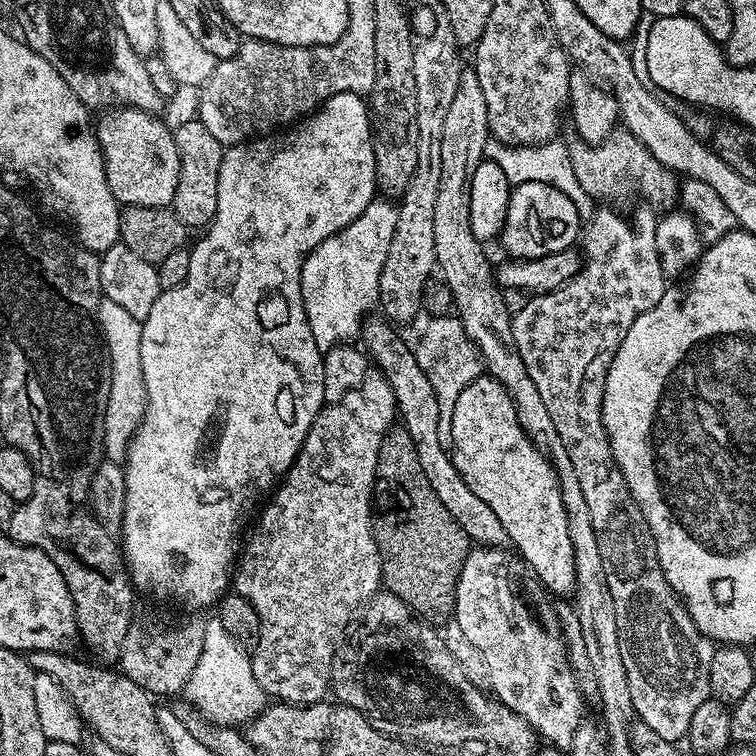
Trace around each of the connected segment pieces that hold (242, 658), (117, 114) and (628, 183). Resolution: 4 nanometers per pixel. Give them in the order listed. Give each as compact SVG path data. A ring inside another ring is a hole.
M217 636L217 646L228 652L220 652L216 656L212 646L204 647L202 658L198 658L198 666L194 666L194 674L190 674L190 682L186 682L182 696L210 723L244 726L266 707L266 693L262 686L258 686L258 678L254 678L254 670L249 664L249 653L227 636Z
M110 108L103 113L100 121L95 121L94 131L100 144L100 153L104 159L106 182L110 186L110 194L117 204L133 208L168 208L174 198L174 190L178 190L178 146L172 137L173 129L167 128L159 119L159 115L144 112L141 108Z
M613 130L600 144L586 144L579 138L573 141L568 144L568 157L574 166L574 178L578 178L578 186L582 186L586 195L600 202L616 202L612 200L630 195L633 188L642 199L649 200L644 202L657 204L660 210L671 209L677 203L677 173L662 167L634 134Z

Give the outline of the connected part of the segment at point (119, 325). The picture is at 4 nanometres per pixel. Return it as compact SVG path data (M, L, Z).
M101 299L97 310L97 322L103 343L108 349L109 366L112 370L110 374L110 394L106 402L105 430L104 430L104 454L107 459L117 462L123 461L128 455L128 444L132 440L136 428L140 425L140 420L146 410L146 390L144 389L144 379L142 378L142 321L133 318L123 306L117 306L114 302Z

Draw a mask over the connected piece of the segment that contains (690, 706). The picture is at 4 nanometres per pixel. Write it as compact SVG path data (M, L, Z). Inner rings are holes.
M597 207L583 225L583 260L578 274L558 290L533 295L526 306L522 306L520 313L512 317L512 333L518 354L526 364L526 374L534 378L534 386L538 386L538 394L542 394L542 403L546 405L546 411L550 413L550 419L558 430L558 438L562 438L562 446L566 446L566 454L570 454L574 474L578 474L578 482L582 482L582 495L586 498L590 522L594 526L594 538L598 538L598 550L602 554L602 570L606 570L610 598L614 598L614 614L618 618L618 646L622 646L626 682L630 682L632 711L639 723L650 726L658 738L680 742L688 735L694 710L698 710L698 706L709 699L710 662L714 644L700 633L694 618L690 618L686 606L666 582L650 526L638 502L634 502L634 494L630 494L630 486L626 486L626 478L618 462L614 462L614 454L610 450L602 422L602 394L610 362L614 362L614 354L618 354L618 346L626 330L634 326L634 318L658 306L658 298L662 298L666 287L666 277L658 262L658 246L654 246L657 217L651 216L647 207L640 208L636 212L636 221L631 224L612 208L615 207Z

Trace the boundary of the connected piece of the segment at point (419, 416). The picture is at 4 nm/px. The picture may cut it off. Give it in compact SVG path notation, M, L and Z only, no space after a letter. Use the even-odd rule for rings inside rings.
M369 314L364 318L360 328L359 339L364 340L363 347L370 353L380 375L390 382L396 399L398 420L410 434L410 439L418 450L418 463L426 474L426 482L430 482L430 490L438 494L438 502L446 506L450 518L466 530L469 541L476 546L499 548L509 543L506 530L502 530L502 522L494 515L494 510L466 486L462 474L454 466L449 449L438 442L438 397L434 394L434 386L430 386L430 378L422 374L422 366L418 366L418 358L411 347L404 345L404 340L395 332L393 321L383 314ZM376 359L376 360L375 360ZM377 364L377 365L376 365Z

